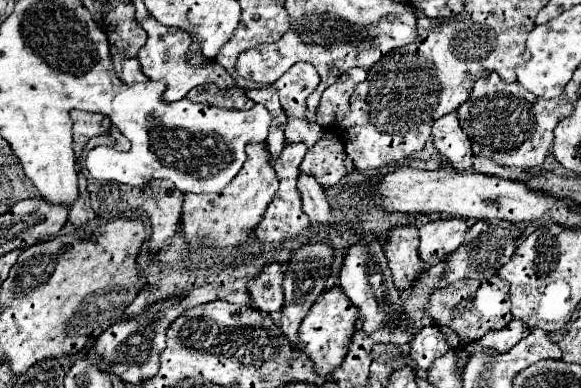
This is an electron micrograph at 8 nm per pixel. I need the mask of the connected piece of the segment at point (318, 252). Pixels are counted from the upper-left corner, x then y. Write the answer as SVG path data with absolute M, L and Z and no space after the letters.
M307 243L301 249L295 251L293 259L285 267L285 279L283 279L283 291L285 291L285 303L281 309L281 331L289 339L291 347L297 347L297 329L311 305L315 303L317 295L323 293L327 279L331 275L331 265L333 265L333 251L329 243Z

